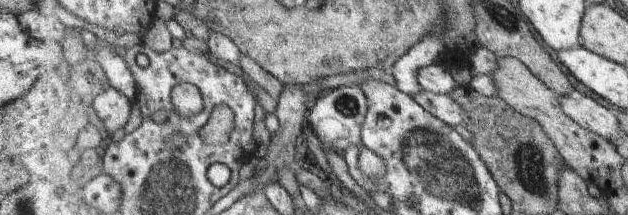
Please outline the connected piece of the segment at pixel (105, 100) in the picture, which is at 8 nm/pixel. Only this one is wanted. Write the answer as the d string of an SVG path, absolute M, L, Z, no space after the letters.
M108 85L106 90L98 95L93 107L104 128L113 133L127 126L133 103L127 96Z

